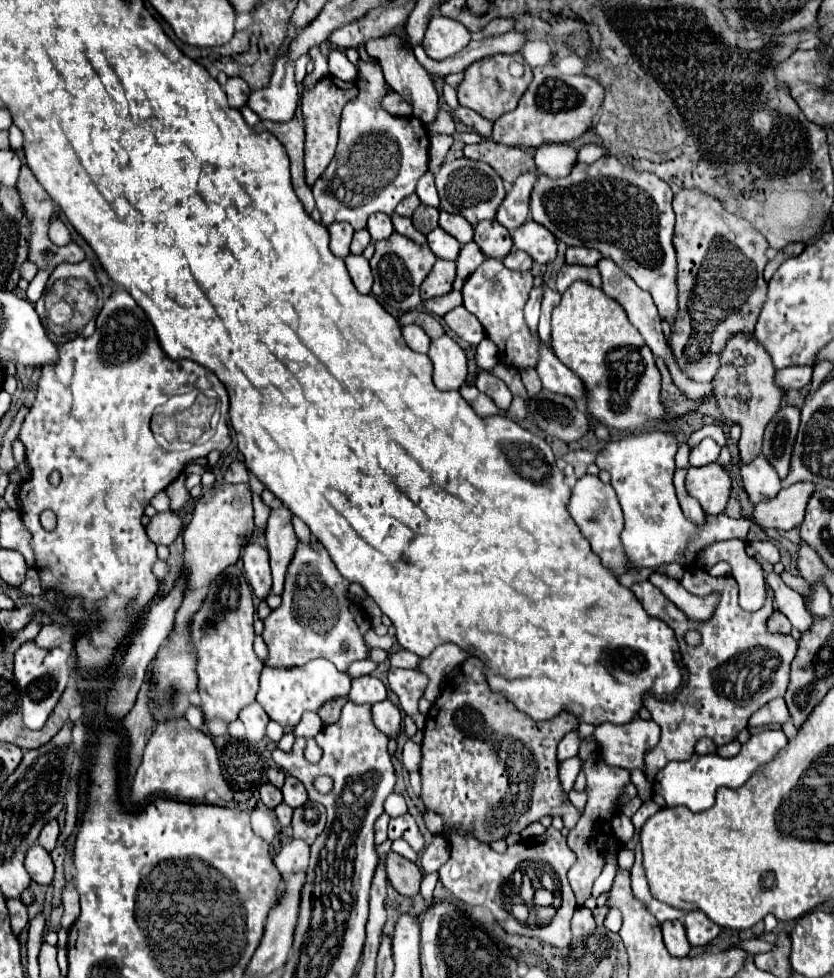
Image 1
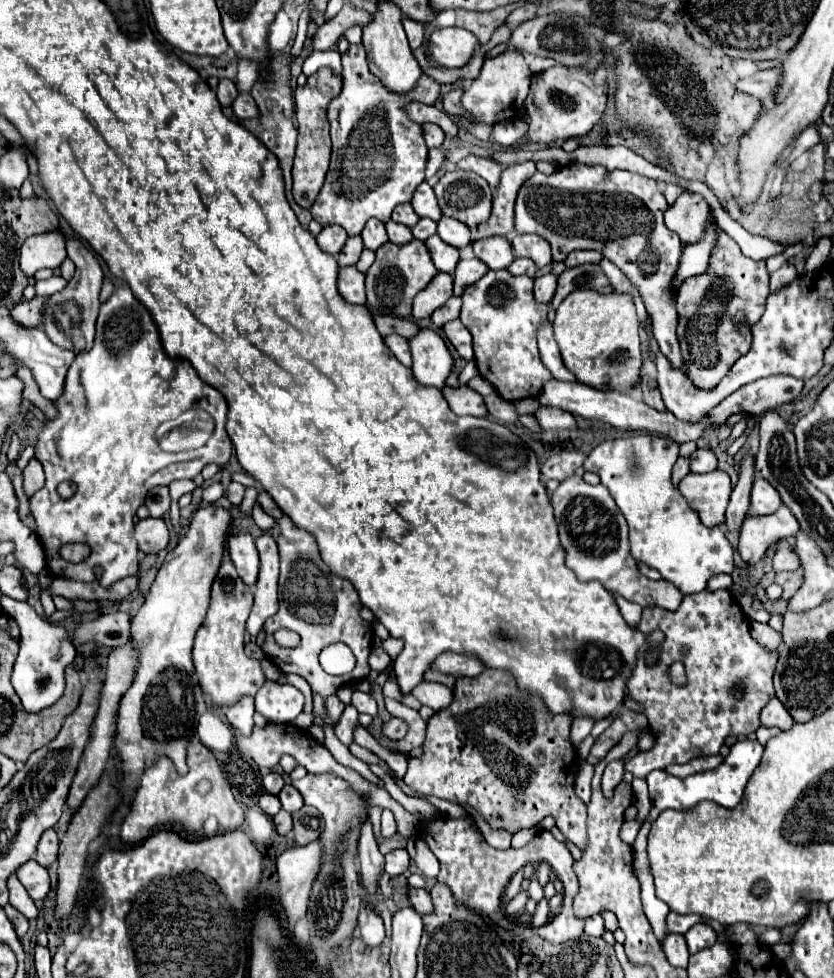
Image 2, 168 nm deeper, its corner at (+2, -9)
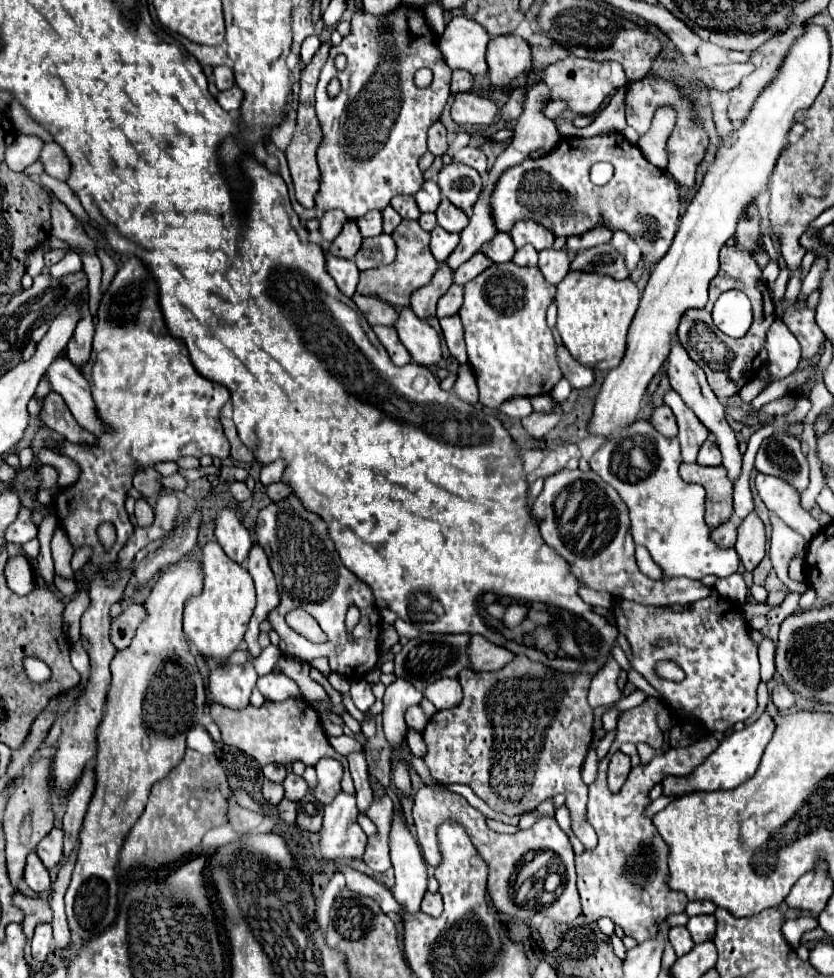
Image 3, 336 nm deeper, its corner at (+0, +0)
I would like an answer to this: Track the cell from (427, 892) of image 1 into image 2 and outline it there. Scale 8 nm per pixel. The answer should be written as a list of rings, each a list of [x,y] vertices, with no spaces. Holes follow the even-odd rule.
[[[410,838],[408,846],[406,846],[408,854],[412,856],[412,860],[416,862],[416,866],[420,868],[420,872],[428,878],[428,880],[436,880],[438,870],[440,870],[440,862],[438,858],[432,854],[432,850],[428,848],[428,844],[420,838]]]

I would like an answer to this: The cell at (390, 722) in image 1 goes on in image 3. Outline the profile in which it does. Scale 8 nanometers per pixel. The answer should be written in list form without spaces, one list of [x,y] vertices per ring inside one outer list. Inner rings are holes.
[[[414,705],[414,707],[410,707],[406,711],[406,723],[408,723],[408,727],[412,727],[416,731],[422,731],[426,727],[426,723],[428,723],[428,717],[420,709],[420,705]]]

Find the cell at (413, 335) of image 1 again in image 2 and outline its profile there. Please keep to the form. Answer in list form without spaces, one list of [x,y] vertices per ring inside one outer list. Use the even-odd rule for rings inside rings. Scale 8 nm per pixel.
[[[390,334],[386,336],[386,344],[390,346],[390,350],[394,352],[394,356],[404,364],[410,366],[410,342],[398,334]]]

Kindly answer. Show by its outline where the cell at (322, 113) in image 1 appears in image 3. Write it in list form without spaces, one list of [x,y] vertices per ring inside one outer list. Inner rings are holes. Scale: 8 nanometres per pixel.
[[[322,43],[320,49],[316,51],[316,55],[312,57],[312,61],[302,69],[302,77],[300,77],[300,105],[298,105],[298,123],[296,123],[296,131],[292,137],[292,143],[286,149],[286,159],[288,159],[288,169],[294,181],[294,195],[296,201],[306,207],[312,209],[314,207],[314,195],[318,193],[318,183],[320,183],[320,171],[318,171],[318,163],[316,163],[316,147],[322,141],[322,131],[316,119],[316,111],[314,111],[314,89],[318,83],[318,75],[328,59],[328,51],[330,51],[330,43]]]

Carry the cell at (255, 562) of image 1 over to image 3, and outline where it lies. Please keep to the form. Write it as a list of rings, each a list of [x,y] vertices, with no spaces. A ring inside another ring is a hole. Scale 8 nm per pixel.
[[[220,509],[214,523],[216,523],[216,527],[214,527],[216,541],[220,543],[224,553],[230,559],[242,563],[252,547],[248,529],[242,525],[242,521],[236,517],[236,513],[232,509]]]

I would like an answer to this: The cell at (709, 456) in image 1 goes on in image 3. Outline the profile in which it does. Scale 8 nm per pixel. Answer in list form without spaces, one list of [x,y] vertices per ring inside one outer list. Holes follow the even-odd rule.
[[[706,441],[698,453],[698,463],[700,465],[710,465],[710,467],[716,467],[716,465],[722,465],[722,455],[720,455],[720,449],[714,441]]]

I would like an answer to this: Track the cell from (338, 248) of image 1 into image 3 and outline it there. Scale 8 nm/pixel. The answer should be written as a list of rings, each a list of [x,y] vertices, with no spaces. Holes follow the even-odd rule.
[[[332,209],[328,213],[322,215],[320,219],[320,233],[326,241],[332,241],[344,227],[344,223],[348,221],[348,217],[344,217],[344,211],[340,209]]]

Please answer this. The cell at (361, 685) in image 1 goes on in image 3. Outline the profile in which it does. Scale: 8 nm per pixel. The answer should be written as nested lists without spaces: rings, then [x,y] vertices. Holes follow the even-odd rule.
[[[358,679],[358,681],[352,681],[352,687],[350,687],[350,695],[352,695],[352,701],[354,705],[360,709],[360,711],[368,711],[372,705],[374,705],[374,695],[372,695],[372,689],[370,689],[370,683],[366,679]]]

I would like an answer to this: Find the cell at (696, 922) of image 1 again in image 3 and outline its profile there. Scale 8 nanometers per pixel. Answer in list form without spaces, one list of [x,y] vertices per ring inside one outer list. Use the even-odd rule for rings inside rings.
[[[696,915],[696,917],[690,917],[686,927],[688,927],[694,943],[712,941],[714,931],[716,931],[716,919],[714,919],[714,915]]]

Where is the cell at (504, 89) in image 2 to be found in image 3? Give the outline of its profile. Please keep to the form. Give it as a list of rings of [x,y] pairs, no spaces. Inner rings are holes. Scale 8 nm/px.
[[[514,33],[492,37],[488,43],[486,63],[490,67],[492,87],[508,87],[516,75],[532,67],[530,45]]]

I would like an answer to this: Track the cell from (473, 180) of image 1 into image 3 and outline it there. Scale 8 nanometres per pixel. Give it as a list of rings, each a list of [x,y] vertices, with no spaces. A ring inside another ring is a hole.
[[[452,161],[440,171],[438,185],[442,195],[462,211],[470,211],[482,191],[478,171],[460,161]]]

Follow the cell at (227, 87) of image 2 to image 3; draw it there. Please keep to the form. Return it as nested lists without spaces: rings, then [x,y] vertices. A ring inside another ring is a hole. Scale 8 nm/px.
[[[218,65],[214,67],[214,83],[220,91],[226,91],[230,87],[234,87],[234,73],[228,65]]]

